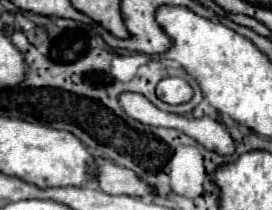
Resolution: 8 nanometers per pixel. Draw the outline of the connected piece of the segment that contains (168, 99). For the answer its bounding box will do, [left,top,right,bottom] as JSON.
[157,77,193,105]

